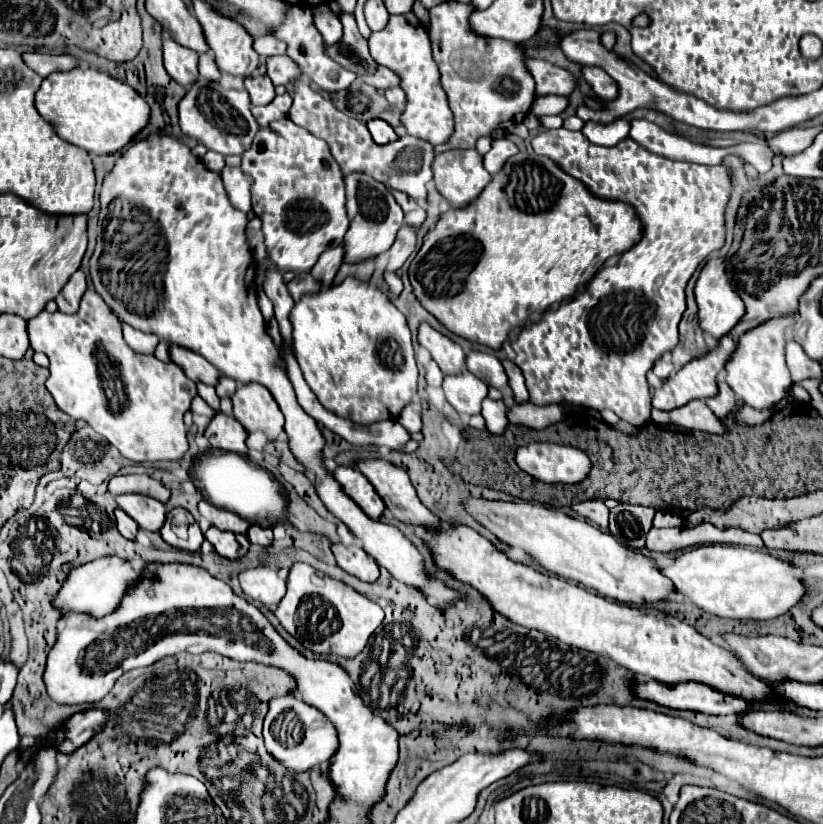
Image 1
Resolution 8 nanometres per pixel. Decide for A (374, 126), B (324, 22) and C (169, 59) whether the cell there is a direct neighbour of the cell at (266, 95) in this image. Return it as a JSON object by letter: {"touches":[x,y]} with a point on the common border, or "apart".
{"A":"apart","B":"apart","C":"apart"}

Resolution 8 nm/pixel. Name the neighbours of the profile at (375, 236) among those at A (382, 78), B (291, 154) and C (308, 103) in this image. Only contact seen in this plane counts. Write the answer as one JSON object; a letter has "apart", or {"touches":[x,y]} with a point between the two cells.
{"A":"apart","B":{"touches":[345,209]},"C":{"touches":[369,176]}}

